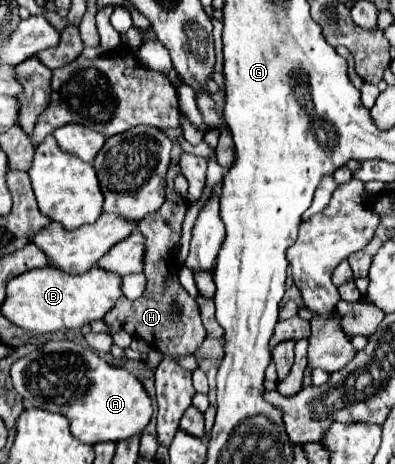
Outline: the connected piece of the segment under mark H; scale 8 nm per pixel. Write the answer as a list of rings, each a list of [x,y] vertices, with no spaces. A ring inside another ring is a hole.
[[[171,166],[171,170],[167,172],[167,186],[165,186],[165,192],[167,192],[167,198],[163,202],[163,206],[159,208],[159,212],[147,216],[147,220],[141,220],[139,222],[139,230],[141,234],[145,236],[145,256],[143,256],[143,274],[147,276],[147,288],[145,288],[145,294],[133,302],[115,302],[115,306],[107,312],[105,316],[105,322],[111,326],[111,332],[109,334],[115,334],[117,330],[125,330],[129,332],[131,336],[137,336],[137,338],[143,338],[147,344],[155,346],[159,344],[159,348],[163,350],[165,356],[185,356],[185,354],[195,354],[197,348],[203,344],[205,340],[205,328],[201,324],[201,318],[199,318],[199,306],[197,302],[187,294],[187,290],[179,284],[179,278],[177,278],[177,264],[173,260],[173,248],[175,244],[179,242],[181,238],[181,226],[183,226],[183,218],[185,218],[185,198],[177,196],[175,190],[173,190],[173,178],[175,174],[179,174],[179,168],[177,166]],[[173,306],[177,306],[177,312],[179,312],[179,322],[173,320]]]

